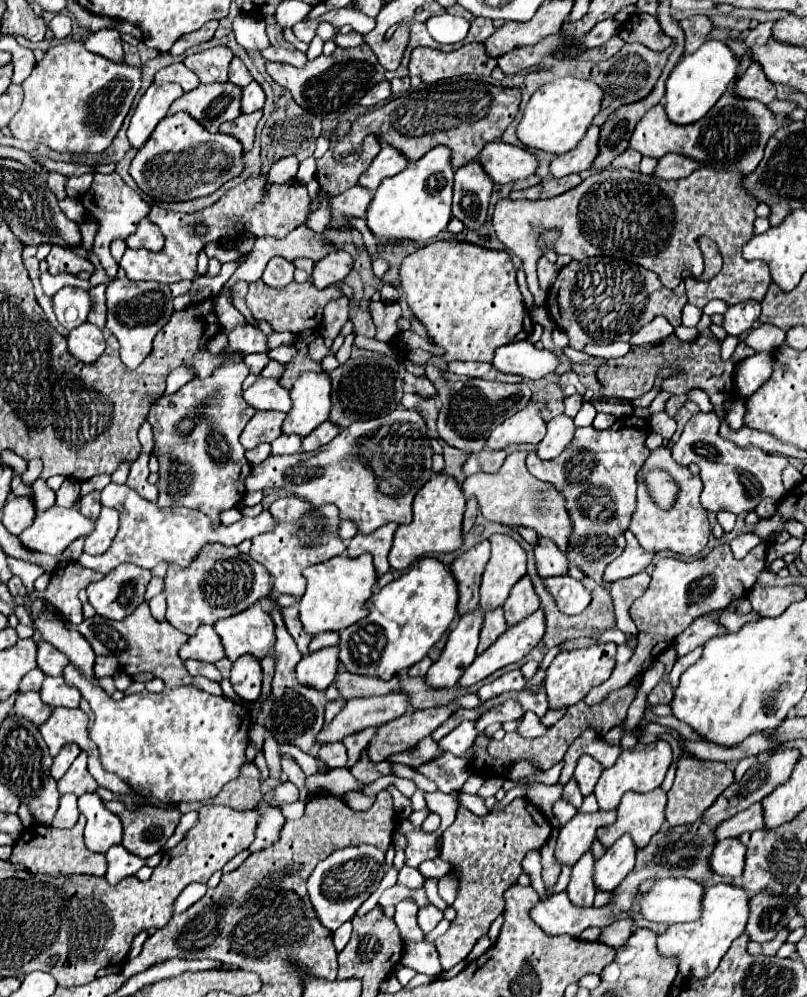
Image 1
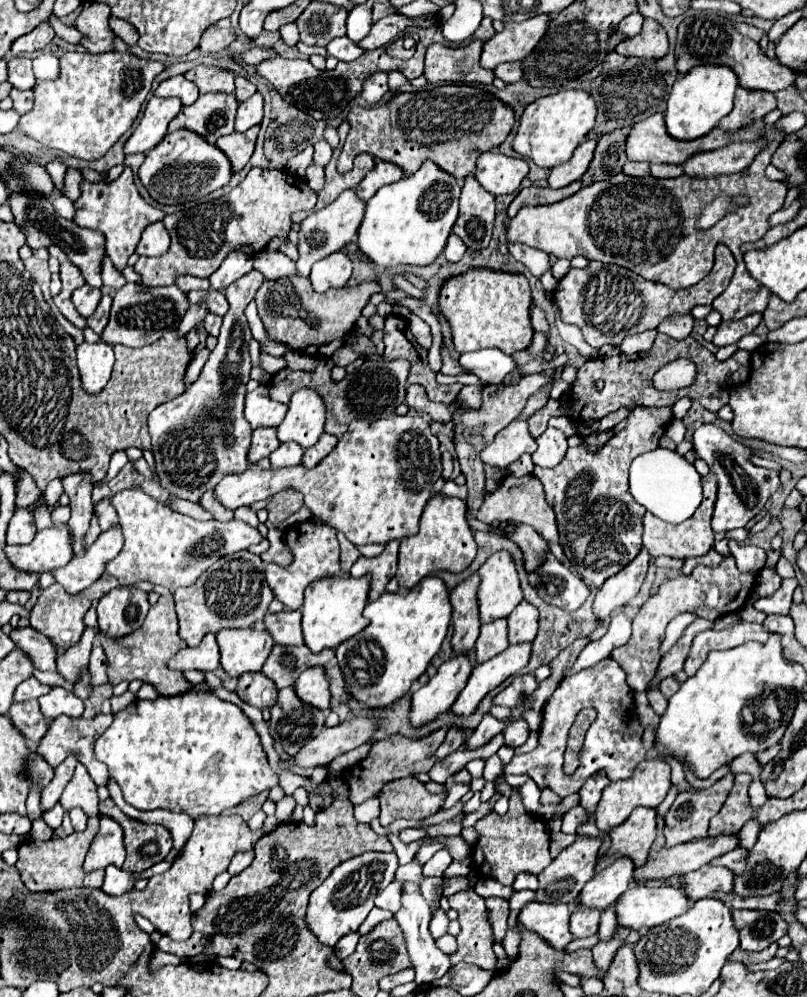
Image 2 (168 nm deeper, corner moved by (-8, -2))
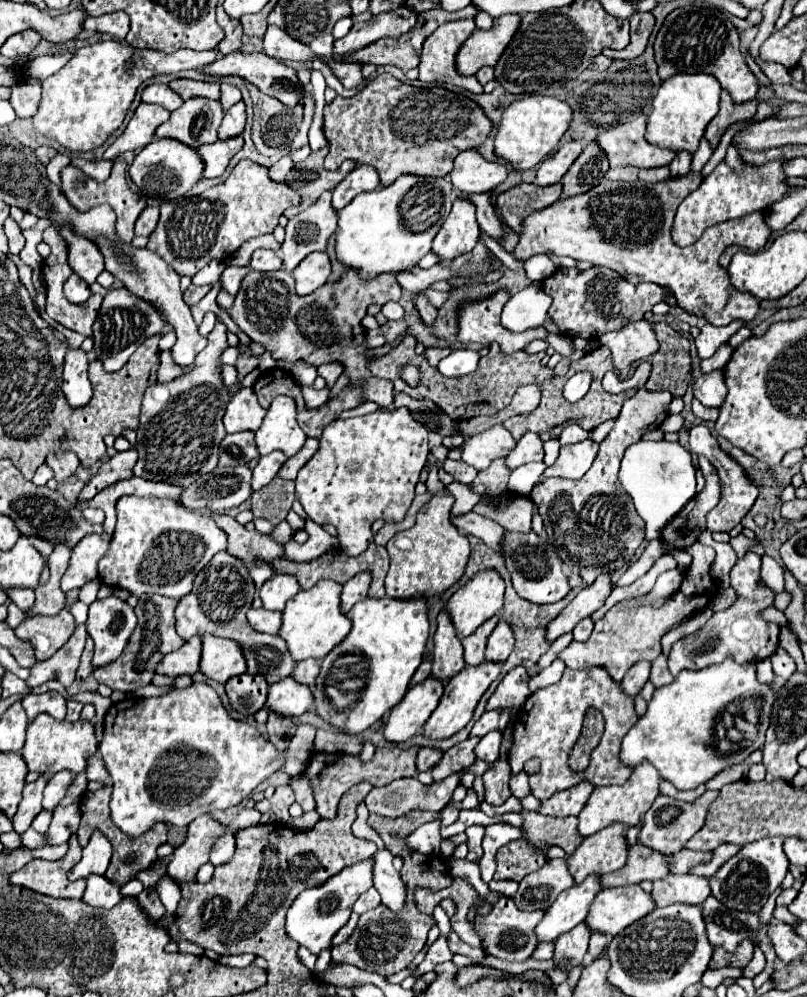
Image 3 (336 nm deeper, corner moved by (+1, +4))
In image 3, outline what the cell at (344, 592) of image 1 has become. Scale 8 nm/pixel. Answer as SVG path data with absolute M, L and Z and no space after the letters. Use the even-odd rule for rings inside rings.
M325 579L315 583L307 591L299 591L293 599L287 601L279 637L287 641L291 657L295 657L295 661L303 661L309 657L323 659L351 631L351 619L341 611L341 591L343 585Z

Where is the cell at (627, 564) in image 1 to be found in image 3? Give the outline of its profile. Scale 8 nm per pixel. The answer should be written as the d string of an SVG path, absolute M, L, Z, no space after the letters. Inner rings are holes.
M611 573L599 577L599 581L595 581L593 585L587 585L583 591L579 591L579 595L561 611L561 615L549 623L547 627L547 639L555 641L559 635L563 633L571 633L573 627L585 619L587 615L591 615L595 609L603 607L607 597L613 591L613 583L611 583Z

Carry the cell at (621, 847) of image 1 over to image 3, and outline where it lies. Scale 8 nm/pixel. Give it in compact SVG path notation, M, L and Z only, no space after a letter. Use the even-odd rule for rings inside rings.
M591 875L583 883L573 885L571 889L563 891L557 901L547 909L543 921L537 925L535 933L539 941L555 941L557 935L565 933L567 929L573 929L577 923L585 921L587 909L591 907L591 901L595 893L601 891L599 887L601 875Z

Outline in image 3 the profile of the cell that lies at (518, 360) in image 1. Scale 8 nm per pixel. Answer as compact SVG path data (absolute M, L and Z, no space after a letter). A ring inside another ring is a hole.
M463 347L463 349L451 351L445 359L439 361L439 373L445 375L445 377L469 375L469 373L473 373L477 369L479 359L481 359L481 355L479 355L477 349Z

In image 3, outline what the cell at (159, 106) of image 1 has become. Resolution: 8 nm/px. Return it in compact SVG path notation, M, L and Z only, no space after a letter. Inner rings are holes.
M141 103L133 113L125 131L107 147L103 159L115 159L125 151L143 149L155 135L155 129L169 119L169 111L161 105Z

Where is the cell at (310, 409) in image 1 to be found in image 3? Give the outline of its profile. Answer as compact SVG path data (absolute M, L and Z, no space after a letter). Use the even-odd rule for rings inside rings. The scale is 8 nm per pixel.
M279 395L273 399L263 425L255 433L259 455L267 455L275 449L293 457L305 443L307 435L297 423L297 405L291 397Z

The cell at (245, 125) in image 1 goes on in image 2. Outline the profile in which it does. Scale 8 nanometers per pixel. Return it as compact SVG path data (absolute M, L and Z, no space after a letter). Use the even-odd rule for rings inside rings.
M258 125L248 129L246 133L232 133L232 135L226 135L224 139L218 139L216 141L216 147L228 155L230 159L230 165L232 165L232 171L238 173L244 169L244 165L250 161L252 153L254 153L254 141L256 141L256 135L258 135Z

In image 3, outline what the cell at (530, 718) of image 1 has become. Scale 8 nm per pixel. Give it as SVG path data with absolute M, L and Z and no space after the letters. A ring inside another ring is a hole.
M499 729L487 733L487 735L479 741L479 745L477 745L477 749L475 749L477 757L479 757L479 759L485 759L485 761L491 761L491 763L497 761L499 749L501 749L501 741L503 741L503 733L501 733Z

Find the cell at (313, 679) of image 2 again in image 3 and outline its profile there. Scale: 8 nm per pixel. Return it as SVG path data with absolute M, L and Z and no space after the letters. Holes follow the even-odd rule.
M291 675L269 685L269 697L267 697L267 709L287 715L287 717L299 717L313 705L313 693L307 685L299 685Z

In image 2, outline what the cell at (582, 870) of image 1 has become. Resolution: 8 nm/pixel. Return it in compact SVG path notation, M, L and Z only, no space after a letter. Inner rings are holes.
M572 903L572 917L570 917L570 933L574 939L590 937L598 933L598 921L600 921L600 911L580 911L578 903Z

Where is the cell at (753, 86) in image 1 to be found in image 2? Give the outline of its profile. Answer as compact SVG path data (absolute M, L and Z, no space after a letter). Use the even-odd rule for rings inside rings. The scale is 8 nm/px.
M742 87L736 89L734 97L734 109L730 115L726 115L718 127L726 133L738 131L746 125L750 125L754 119L762 119L766 113L776 109L776 97L768 91L744 91Z

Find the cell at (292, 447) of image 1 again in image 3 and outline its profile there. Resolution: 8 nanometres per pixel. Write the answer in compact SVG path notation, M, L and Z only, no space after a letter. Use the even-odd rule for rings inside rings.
M275 451L269 455L259 457L257 467L253 469L253 481L251 487L253 491L265 487L267 483L271 483L271 479L277 475L277 471L281 469L281 465L287 461L287 455L283 455L283 451Z

